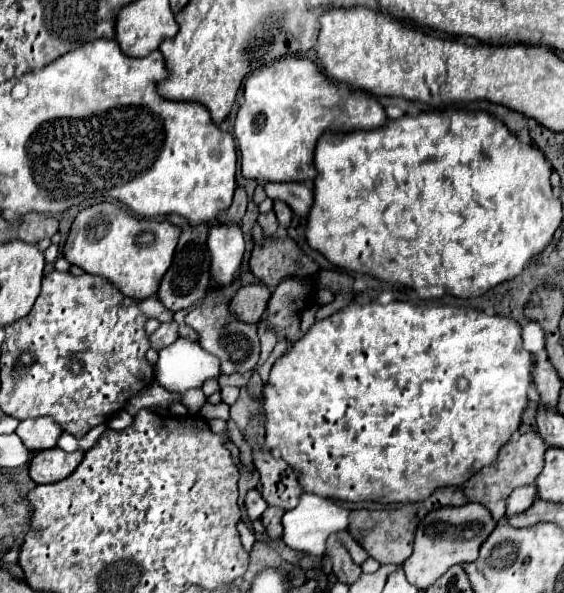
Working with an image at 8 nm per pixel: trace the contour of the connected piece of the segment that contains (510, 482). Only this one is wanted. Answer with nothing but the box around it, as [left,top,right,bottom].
[465,432,547,518]

